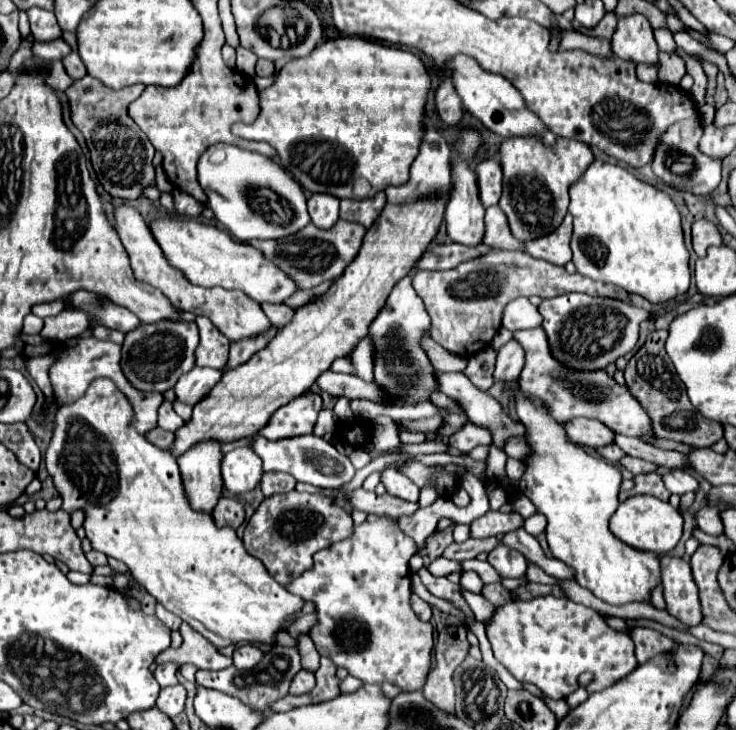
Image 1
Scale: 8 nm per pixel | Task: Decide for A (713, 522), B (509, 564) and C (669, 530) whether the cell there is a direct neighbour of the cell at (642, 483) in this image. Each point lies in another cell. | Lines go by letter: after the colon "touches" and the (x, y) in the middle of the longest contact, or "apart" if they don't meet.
A: apart
B: apart
C: touches (648, 495)

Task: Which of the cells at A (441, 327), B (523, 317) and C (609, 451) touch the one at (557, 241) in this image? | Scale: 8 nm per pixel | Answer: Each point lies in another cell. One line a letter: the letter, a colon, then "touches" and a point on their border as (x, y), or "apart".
A: touches (544, 260)
B: apart
C: apart

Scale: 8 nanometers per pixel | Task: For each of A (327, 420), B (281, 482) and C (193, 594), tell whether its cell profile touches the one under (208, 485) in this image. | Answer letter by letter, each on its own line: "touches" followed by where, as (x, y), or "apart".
A: apart
B: apart
C: touches (185, 490)

